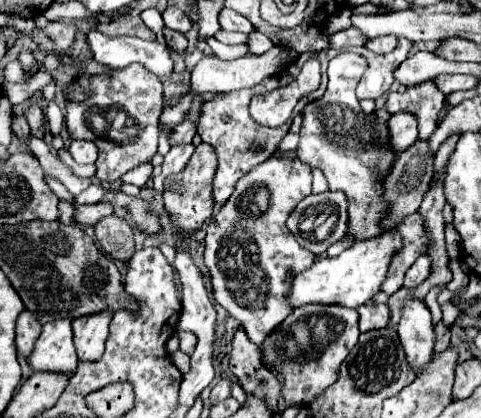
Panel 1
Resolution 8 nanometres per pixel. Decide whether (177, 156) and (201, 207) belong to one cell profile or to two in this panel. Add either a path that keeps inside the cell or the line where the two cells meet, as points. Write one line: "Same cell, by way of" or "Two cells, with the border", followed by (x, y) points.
Two cells, with the border (161, 194), (163, 193), (165, 178), (171, 174), (178, 174), (184, 169), (186, 163), (189, 162), (190, 157), (193, 155), (195, 147)

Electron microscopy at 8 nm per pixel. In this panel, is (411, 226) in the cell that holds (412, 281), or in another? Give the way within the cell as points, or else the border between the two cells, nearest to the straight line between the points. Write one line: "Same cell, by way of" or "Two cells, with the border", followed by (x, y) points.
Two cells, with the border (403, 286), (406, 271), (408, 271), (408, 269), (414, 264), (414, 261), (416, 261), (416, 259), (419, 259), (422, 255), (428, 254)

